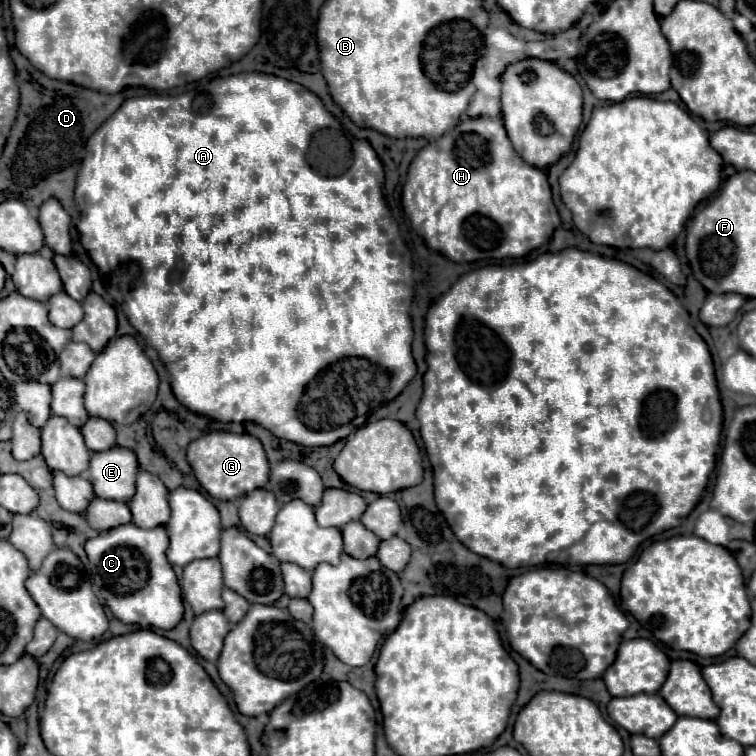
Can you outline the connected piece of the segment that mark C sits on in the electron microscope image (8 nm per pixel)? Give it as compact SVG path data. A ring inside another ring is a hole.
M132 522L126 526L118 526L114 530L100 532L98 536L90 538L84 546L88 556L88 572L92 576L92 582L98 588L98 594L106 600L110 612L124 624L138 624L140 628L160 628L160 630L172 630L182 620L182 596L180 586L176 580L176 574L172 566L166 560L166 548L168 548L168 534L164 526L158 528L138 528Z

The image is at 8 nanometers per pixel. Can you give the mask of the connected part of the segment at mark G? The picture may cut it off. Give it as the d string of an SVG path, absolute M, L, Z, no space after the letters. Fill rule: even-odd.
M210 432L190 442L188 464L200 486L218 500L236 500L250 490L264 488L268 482L268 460L258 438L234 432Z

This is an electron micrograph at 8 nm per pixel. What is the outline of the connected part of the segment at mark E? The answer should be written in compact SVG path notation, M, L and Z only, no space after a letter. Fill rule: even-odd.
M114 446L106 452L94 452L90 460L90 484L98 498L128 502L134 496L136 474L136 454L128 448Z

